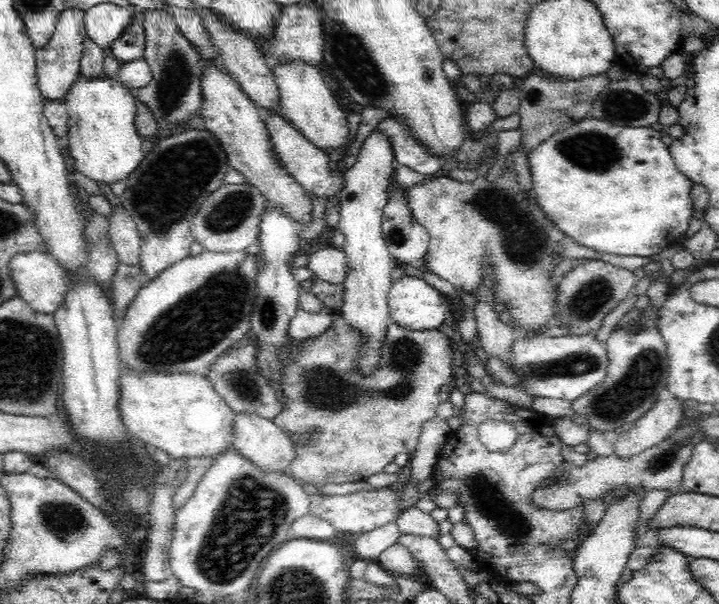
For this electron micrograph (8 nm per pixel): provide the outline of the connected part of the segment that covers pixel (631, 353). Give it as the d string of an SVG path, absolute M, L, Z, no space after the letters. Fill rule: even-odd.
M647 296L638 297L635 305L619 320L605 343L609 360L605 379L594 388L573 400L571 408L574 412L585 416L587 428L598 430L600 434L618 432L624 424L632 424L647 413L658 399L665 395L668 378L668 359L664 339L657 327L658 309L652 308Z

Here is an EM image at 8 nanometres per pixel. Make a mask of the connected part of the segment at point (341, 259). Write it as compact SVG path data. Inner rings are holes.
M329 245L317 252L307 253L308 264L305 267L316 278L339 286L346 278L345 258L346 255L341 249Z

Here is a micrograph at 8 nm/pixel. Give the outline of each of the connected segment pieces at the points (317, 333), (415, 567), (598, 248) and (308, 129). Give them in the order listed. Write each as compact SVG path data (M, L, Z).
M326 306L317 313L298 307L296 314L287 324L287 335L294 342L321 337L321 334L325 333L338 317L341 317L340 311L334 311Z
M396 543L381 552L375 560L387 572L402 577L416 578L421 576L420 563L412 553L402 544Z
M586 117L584 120L569 126L566 130L554 133L548 140L541 142L535 149L532 149L527 154L527 159L531 172L532 184L534 184L534 192L536 192L536 200L538 200L540 208L544 210L544 214L548 216L548 220L552 220L552 222L560 228L560 232L564 232L568 238L576 240L578 244L582 244L582 246L590 248L598 253L616 254L616 256L650 257L652 254L662 252L664 248L676 245L677 242L687 240L685 232L694 213L693 202L690 197L690 190L693 186L693 182L676 168L670 151L662 142L660 132L652 129L651 126L620 126L604 120Z
M300 59L272 65L274 78L280 95L280 115L298 129L312 145L330 153L342 146L349 135L346 112L338 105L330 90L330 78L322 76L318 66Z

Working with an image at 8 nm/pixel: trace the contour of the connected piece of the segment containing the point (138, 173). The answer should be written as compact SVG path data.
M184 129L160 140L150 152L145 154L140 166L137 166L136 170L126 178L126 188L120 201L122 207L132 215L140 232L139 266L148 280L155 279L159 272L189 256L190 247L194 242L191 235L194 215L202 206L204 199L222 186L228 168L227 154L224 153L224 149L220 147L220 143L216 141L212 133L207 129Z

